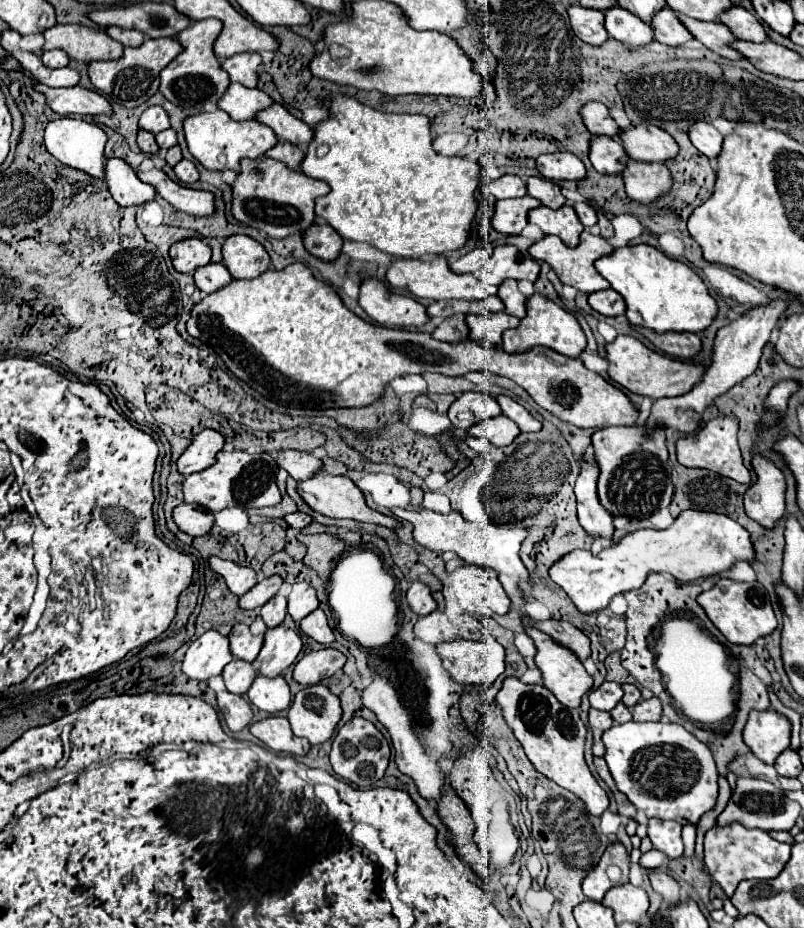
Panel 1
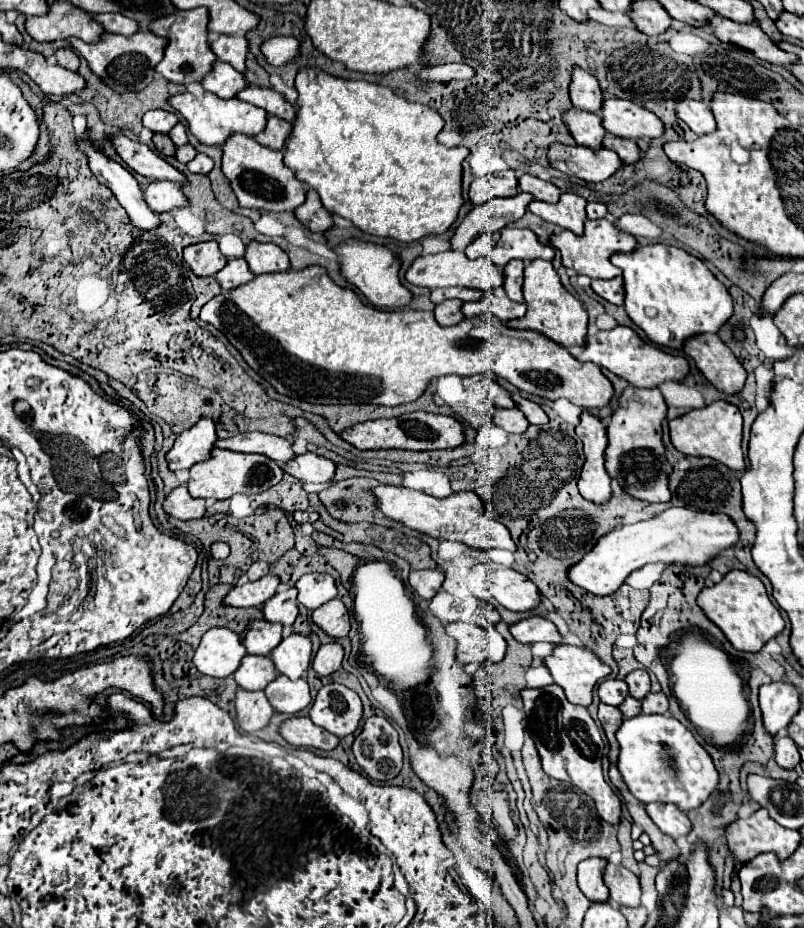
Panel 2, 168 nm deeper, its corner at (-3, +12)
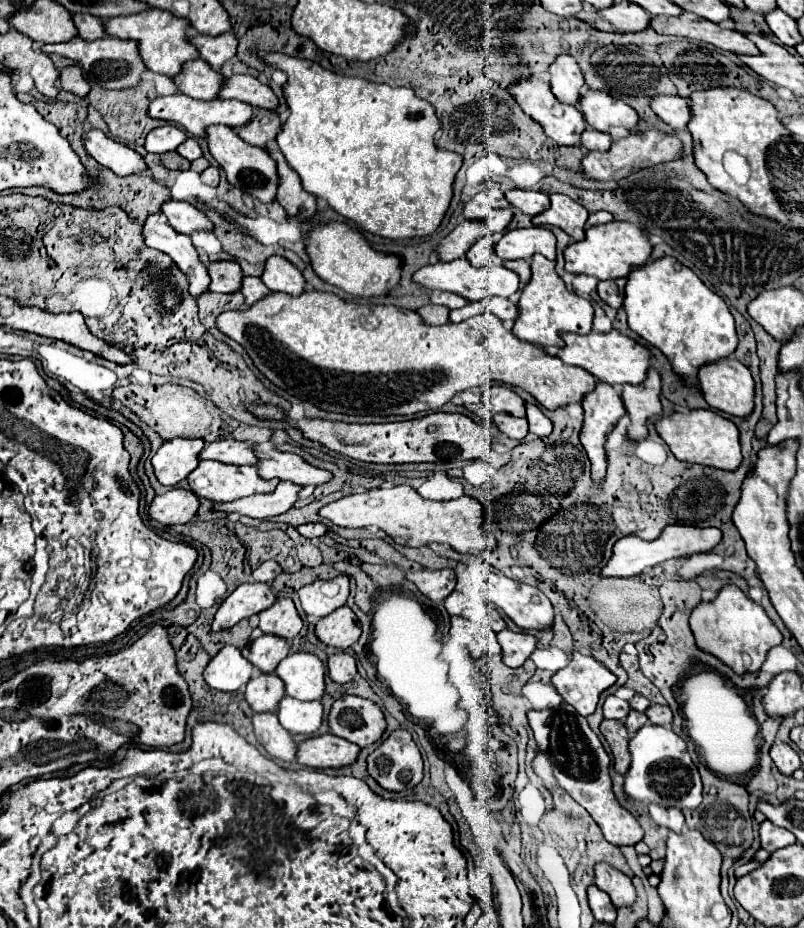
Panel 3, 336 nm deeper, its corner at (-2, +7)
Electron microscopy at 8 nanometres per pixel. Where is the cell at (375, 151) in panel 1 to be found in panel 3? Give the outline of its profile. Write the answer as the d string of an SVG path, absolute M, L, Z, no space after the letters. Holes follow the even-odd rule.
M259 52L259 56L287 72L285 100L291 110L283 130L277 136L277 144L299 174L301 186L327 204L361 230L391 240L423 238L433 234L453 198L453 178L463 164L463 156L435 146L435 132L439 130L439 118L429 102L417 98L411 88L391 88L385 84L373 84L363 78L341 76L321 68L319 64L303 58L293 58L277 52Z

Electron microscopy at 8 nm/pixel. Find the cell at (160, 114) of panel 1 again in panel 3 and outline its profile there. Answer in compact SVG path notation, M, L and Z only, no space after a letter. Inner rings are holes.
M165 124L165 126L153 128L153 130L147 134L147 138L145 138L145 148L147 148L147 152L163 154L163 152L169 152L169 150L175 150L185 138L187 138L187 136L185 136L183 130L179 130L177 126Z

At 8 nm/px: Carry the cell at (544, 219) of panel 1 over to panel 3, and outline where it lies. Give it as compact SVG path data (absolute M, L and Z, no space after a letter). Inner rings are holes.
M551 194L549 210L533 216L535 226L557 226L573 240L585 238L585 222L589 212L565 194Z

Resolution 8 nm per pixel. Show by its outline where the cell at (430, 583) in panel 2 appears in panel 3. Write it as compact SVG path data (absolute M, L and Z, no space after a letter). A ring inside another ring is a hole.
M419 570L407 572L407 578L415 582L419 592L433 602L445 600L455 588L455 572L453 570Z

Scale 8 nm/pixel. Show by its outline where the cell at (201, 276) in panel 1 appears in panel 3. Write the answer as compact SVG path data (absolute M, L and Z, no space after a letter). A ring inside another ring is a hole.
M243 276L241 294L245 296L243 306L249 306L249 304L257 302L261 296L269 294L269 288L265 288L265 284L261 284L261 278L257 278L257 276Z

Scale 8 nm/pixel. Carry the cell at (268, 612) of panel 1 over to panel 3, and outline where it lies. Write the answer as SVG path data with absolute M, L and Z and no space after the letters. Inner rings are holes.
M279 598L271 608L259 614L259 628L263 634L277 634L285 640L291 640L301 626L301 618L291 598Z

